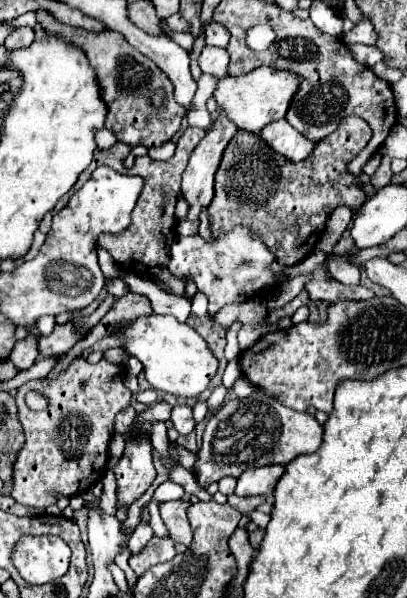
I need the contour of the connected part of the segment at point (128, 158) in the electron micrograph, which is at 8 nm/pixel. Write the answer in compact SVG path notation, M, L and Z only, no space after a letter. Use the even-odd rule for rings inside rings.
M188 126L184 130L184 134L180 136L178 144L176 144L176 154L170 160L166 160L166 162L156 162L150 156L132 156L130 154L132 146L128 146L124 142L116 142L110 150L96 150L92 164L80 174L80 178L74 184L72 192L68 192L68 196L70 196L76 190L80 190L80 186L88 180L90 172L98 164L106 164L106 166L110 166L110 168L114 168L114 170L118 170L122 174L142 176L146 184L144 184L144 190L140 194L140 200L138 200L138 204L134 208L130 228L124 230L122 234L102 234L100 240L98 240L98 244L112 254L114 262L118 262L124 272L136 272L136 274L144 274L148 278L154 278L156 282L162 284L162 288L166 292L180 294L180 296L184 296L188 300L192 300L192 296L186 294L186 282L180 280L178 276L172 276L172 272L168 272L168 260L170 260L172 240L176 238L176 216L174 216L174 208L176 208L178 194L180 194L182 172L186 170L188 158L192 154L192 150L198 146L198 142L204 138L204 134L206 134L206 130ZM140 262L144 262L144 266L134 266L134 264L140 264Z

